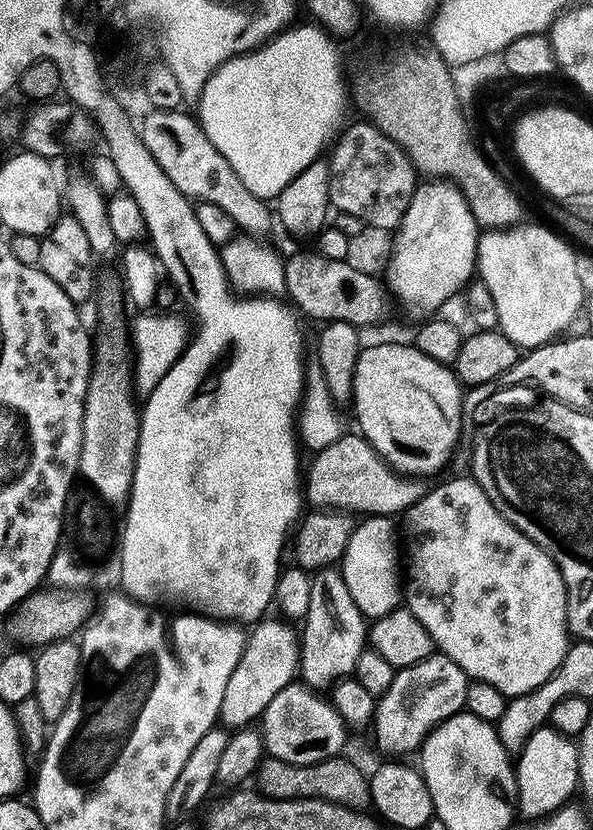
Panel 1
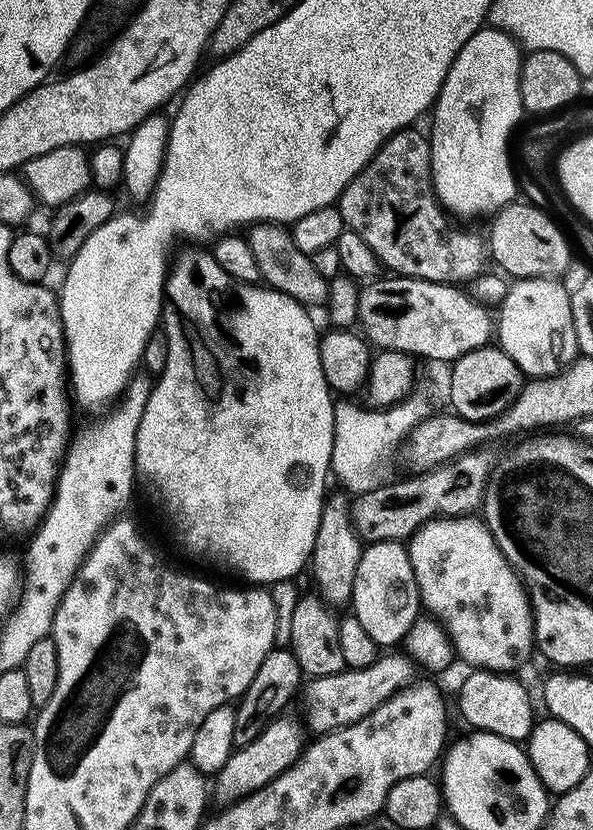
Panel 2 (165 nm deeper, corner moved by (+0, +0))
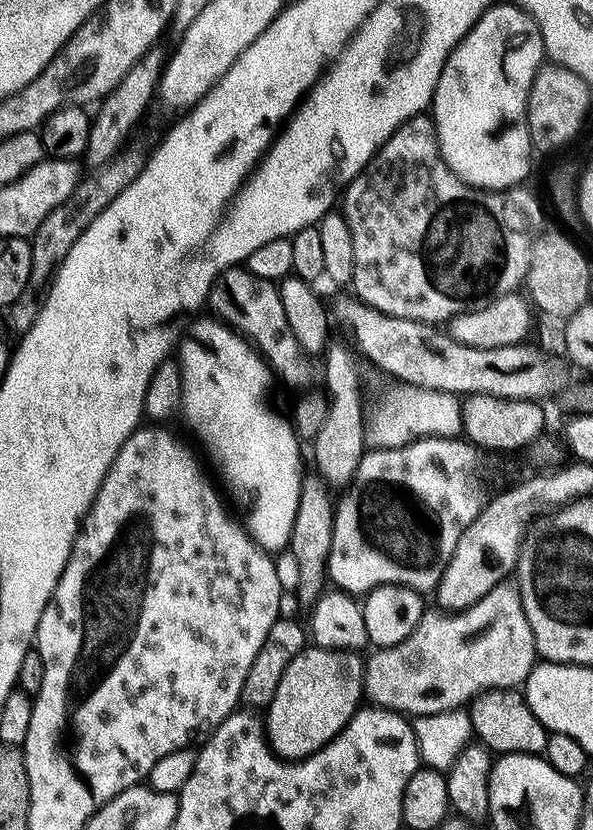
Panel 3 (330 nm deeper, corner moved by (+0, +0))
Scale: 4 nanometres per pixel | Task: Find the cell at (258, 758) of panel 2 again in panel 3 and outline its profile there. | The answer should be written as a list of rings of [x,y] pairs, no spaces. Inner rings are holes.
[[[305,647],[286,666],[286,674],[282,674],[282,682],[278,682],[278,690],[274,690],[274,698],[263,713],[264,734],[281,760],[305,760],[326,747],[352,721],[364,699],[364,660],[360,652]]]

